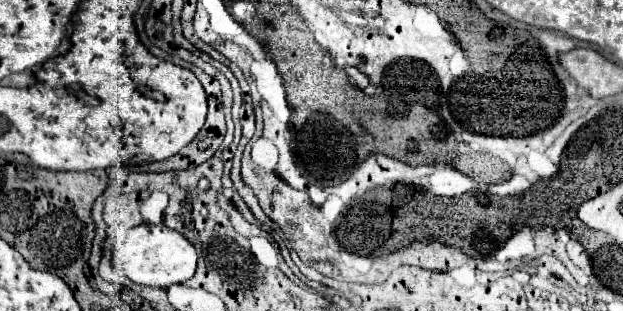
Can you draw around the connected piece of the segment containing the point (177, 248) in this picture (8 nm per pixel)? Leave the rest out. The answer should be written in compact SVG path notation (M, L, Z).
M140 224L132 228L126 236L126 256L124 256L124 272L126 276L144 286L158 286L158 288L168 288L172 284L182 284L190 280L196 272L196 262L198 262L198 252L194 244L180 234L178 230L172 230L164 224L154 226L154 224Z

